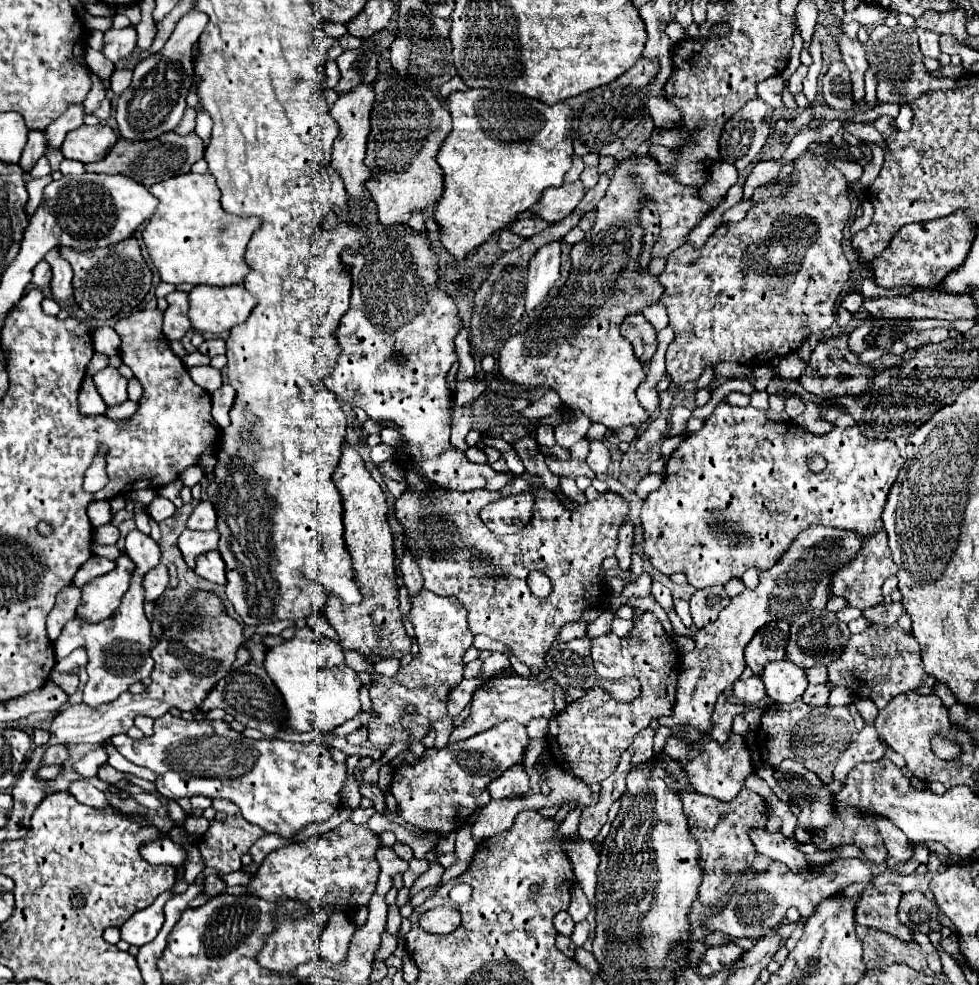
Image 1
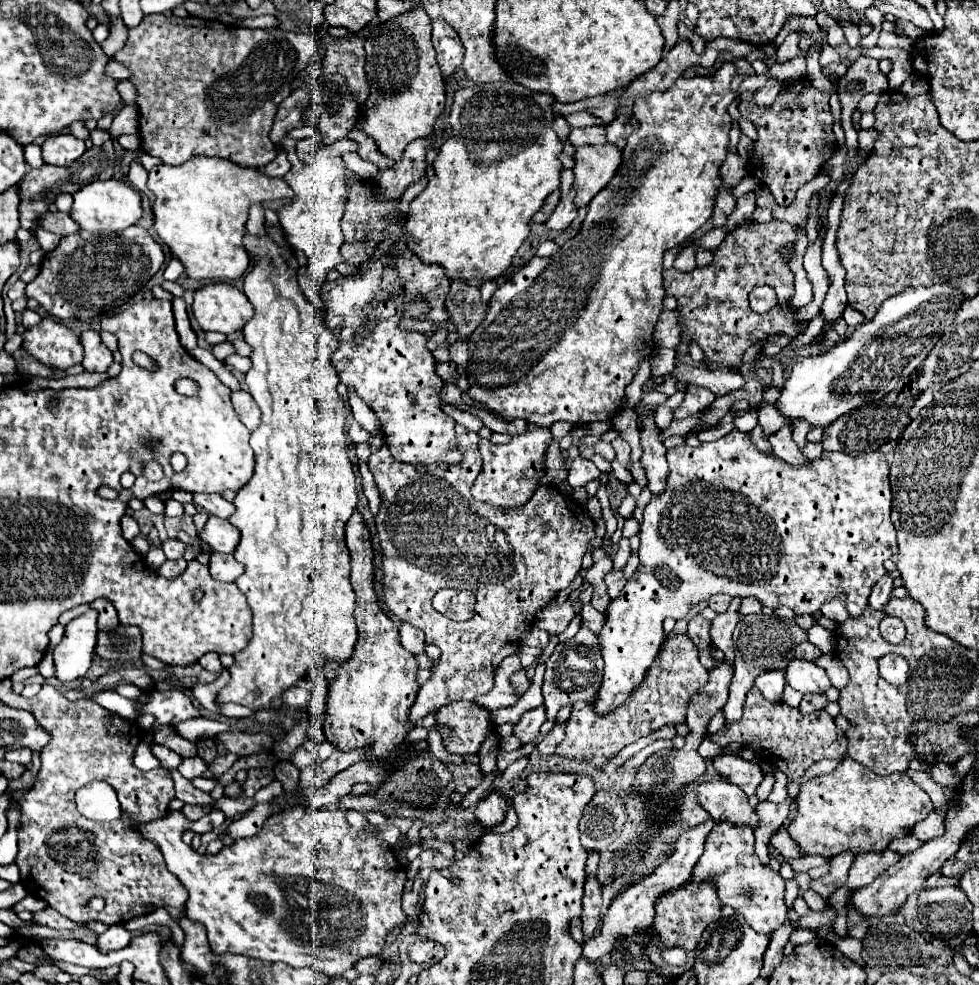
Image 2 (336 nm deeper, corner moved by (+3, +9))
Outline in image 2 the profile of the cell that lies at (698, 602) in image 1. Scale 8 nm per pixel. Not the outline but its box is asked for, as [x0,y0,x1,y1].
[709,594,731,614]

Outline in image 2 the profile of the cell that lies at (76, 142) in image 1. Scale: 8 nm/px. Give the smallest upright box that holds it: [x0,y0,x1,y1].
[41,134,85,166]

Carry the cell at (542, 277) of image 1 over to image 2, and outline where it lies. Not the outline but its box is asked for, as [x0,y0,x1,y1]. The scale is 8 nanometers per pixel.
[545,192,577,232]

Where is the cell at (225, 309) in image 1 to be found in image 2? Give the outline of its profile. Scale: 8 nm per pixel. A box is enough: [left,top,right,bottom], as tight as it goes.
[193,284,255,332]

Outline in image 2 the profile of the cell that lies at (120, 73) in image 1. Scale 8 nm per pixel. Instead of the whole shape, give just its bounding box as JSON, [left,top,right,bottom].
[107,60,129,80]

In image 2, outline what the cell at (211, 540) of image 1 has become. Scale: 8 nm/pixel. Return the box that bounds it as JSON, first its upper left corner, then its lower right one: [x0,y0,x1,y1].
[197,516,239,564]

